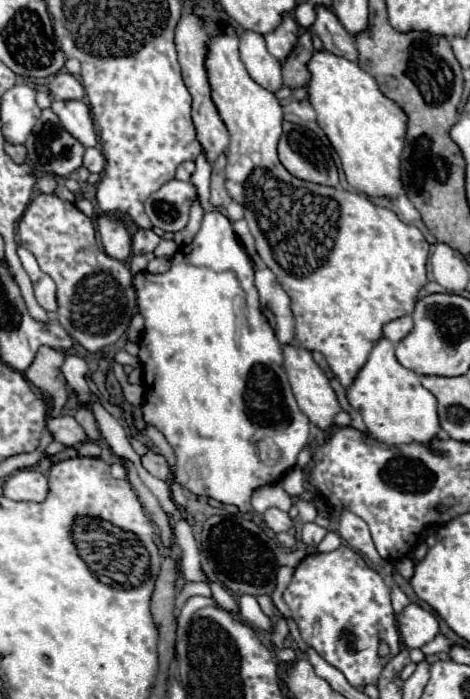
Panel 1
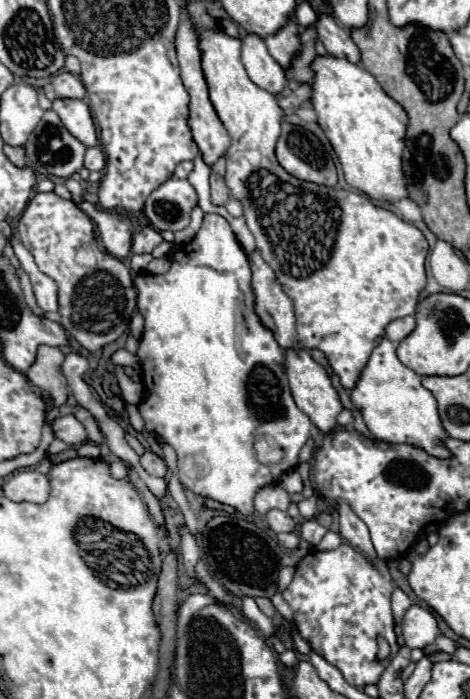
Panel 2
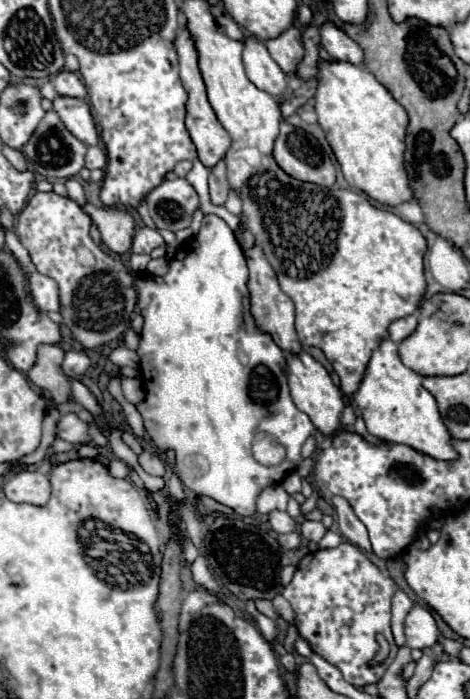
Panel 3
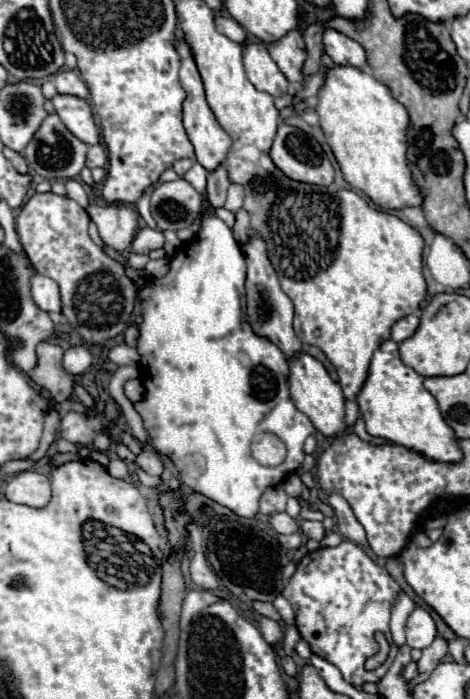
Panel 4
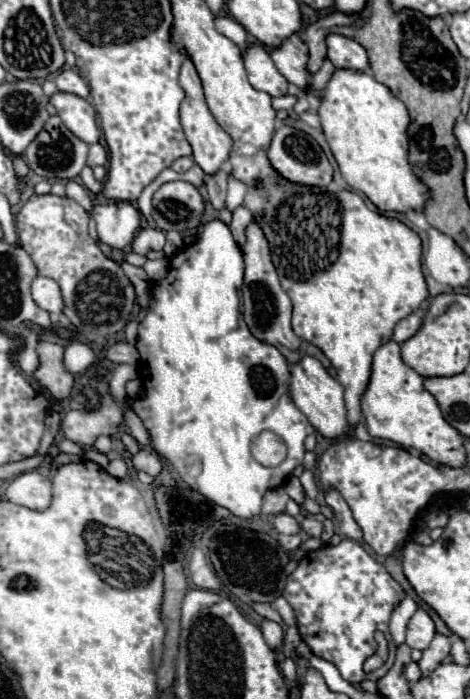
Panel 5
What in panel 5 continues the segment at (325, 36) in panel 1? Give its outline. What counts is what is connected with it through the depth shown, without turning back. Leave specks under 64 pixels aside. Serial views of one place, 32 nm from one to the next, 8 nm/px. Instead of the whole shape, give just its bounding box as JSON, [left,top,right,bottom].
[326,34,368,72]

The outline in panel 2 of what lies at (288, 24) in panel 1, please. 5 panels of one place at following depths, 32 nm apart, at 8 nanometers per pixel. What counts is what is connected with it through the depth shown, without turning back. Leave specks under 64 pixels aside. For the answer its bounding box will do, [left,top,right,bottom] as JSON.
[266,22,300,68]

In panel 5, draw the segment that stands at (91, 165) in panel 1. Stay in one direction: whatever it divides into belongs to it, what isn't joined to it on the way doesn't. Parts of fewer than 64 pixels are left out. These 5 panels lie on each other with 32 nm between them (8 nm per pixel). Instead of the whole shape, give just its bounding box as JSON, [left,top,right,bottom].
[88,144,108,168]

